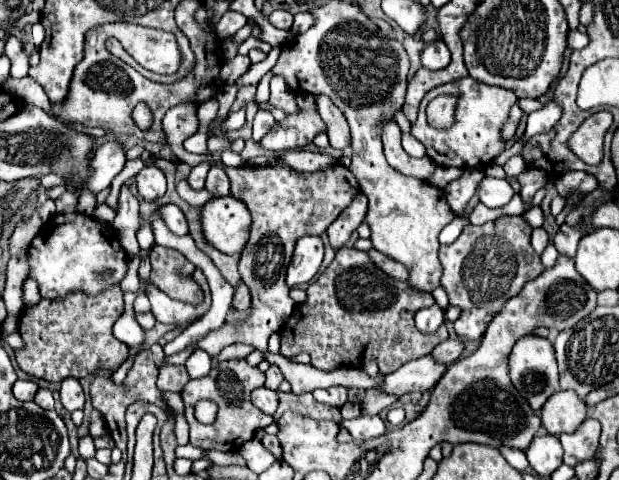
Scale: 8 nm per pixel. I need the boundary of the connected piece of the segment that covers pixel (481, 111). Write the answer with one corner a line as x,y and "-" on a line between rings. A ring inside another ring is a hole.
465,76
461,80
437,86
429,90
419,106
419,118
413,124
413,134
417,140
421,140
427,148
427,156
437,165
452,166
459,168
482,168
491,164
503,150
505,150
505,140
503,140
503,126
509,120
509,108
517,102
517,96
499,86
489,86
481,84
471,76
-
443,94
455,94
459,98
457,102
457,114
455,114
455,124
449,130
437,130
431,128
425,120
425,108
428,103

